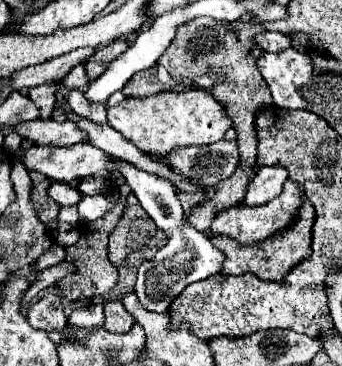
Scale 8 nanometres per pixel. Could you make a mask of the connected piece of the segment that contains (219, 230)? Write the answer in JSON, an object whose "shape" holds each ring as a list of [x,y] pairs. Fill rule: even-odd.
{"shape":[[[287,179],[285,185],[283,185],[283,193],[277,199],[273,199],[273,201],[265,203],[265,205],[247,207],[247,205],[237,203],[235,207],[221,211],[215,217],[213,225],[211,225],[211,233],[215,233],[215,235],[229,235],[229,237],[239,239],[241,243],[263,241],[265,237],[269,237],[277,229],[283,229],[283,227],[287,227],[291,223],[291,219],[297,215],[297,211],[301,207],[301,193],[303,193],[303,189],[297,183],[293,183],[293,181]]]}

